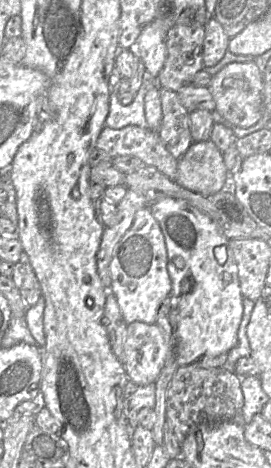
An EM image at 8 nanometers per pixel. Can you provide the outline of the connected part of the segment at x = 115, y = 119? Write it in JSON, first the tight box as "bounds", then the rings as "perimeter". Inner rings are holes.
{"bounds":[104,70,159,129],"perimeter":[[[146,70],[143,76],[143,83],[129,105],[122,105],[117,95],[110,92],[109,111],[104,126],[112,129],[121,129],[129,125],[135,125],[149,129],[145,118],[144,100],[147,91],[154,86],[159,87],[158,78],[151,76]]]}

